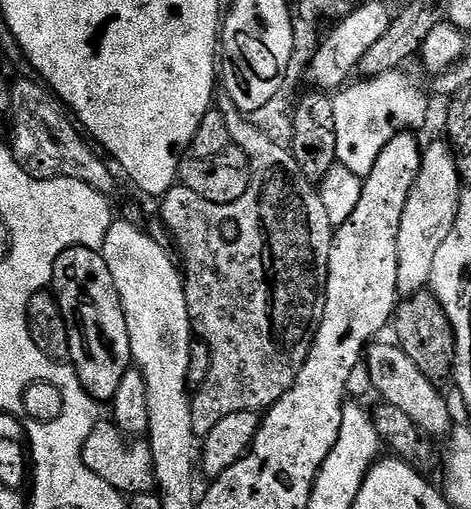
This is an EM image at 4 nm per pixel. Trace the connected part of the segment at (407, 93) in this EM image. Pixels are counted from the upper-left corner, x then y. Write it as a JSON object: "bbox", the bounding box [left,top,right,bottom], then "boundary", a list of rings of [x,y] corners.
{"bbox":[332,69,428,177],"boundary":[[[403,69],[387,71],[386,74],[376,75],[358,80],[339,89],[332,99],[334,106],[335,134],[337,135],[336,159],[337,163],[358,177],[366,177],[374,168],[382,148],[391,138],[404,131],[413,131],[420,128],[428,120],[428,96],[420,89],[419,84]]]}

